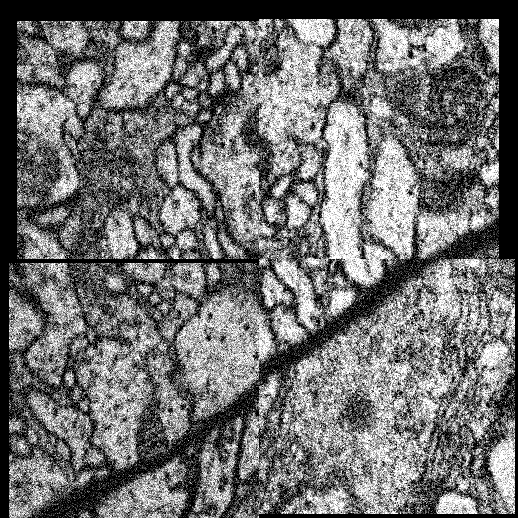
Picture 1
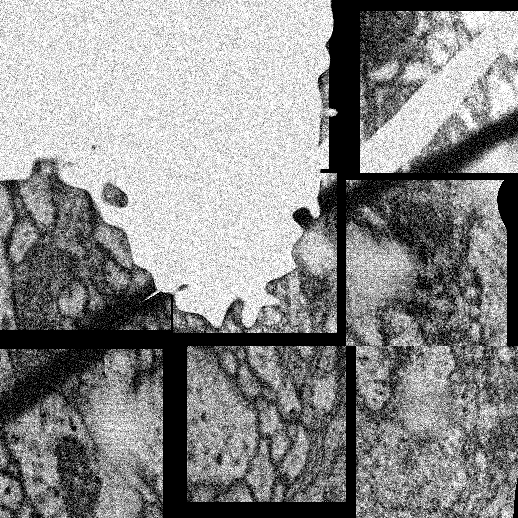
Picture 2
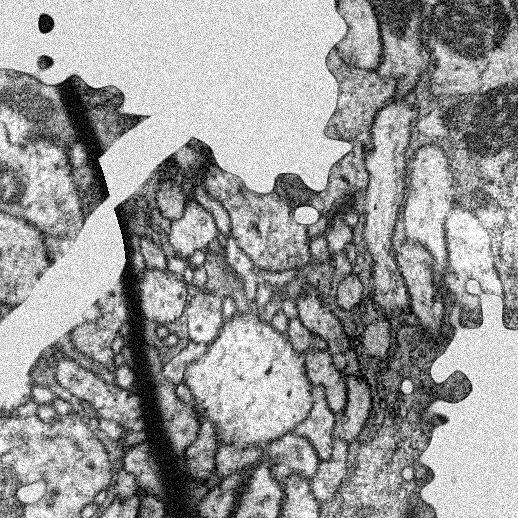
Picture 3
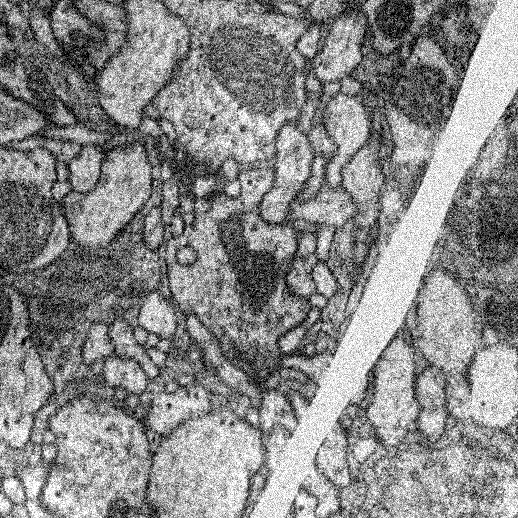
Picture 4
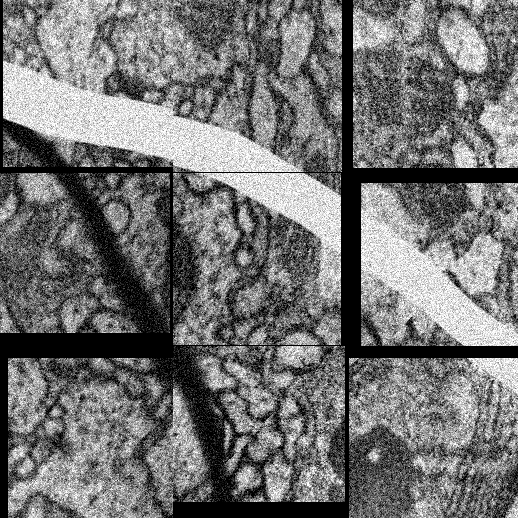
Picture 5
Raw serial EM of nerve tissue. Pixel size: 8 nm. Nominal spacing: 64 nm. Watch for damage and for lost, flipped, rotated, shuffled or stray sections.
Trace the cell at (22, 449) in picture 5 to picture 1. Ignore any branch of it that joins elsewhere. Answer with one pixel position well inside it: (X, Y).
(16, 444)

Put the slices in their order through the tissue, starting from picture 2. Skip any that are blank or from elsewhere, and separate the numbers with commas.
2, 3, 1, 4, 5

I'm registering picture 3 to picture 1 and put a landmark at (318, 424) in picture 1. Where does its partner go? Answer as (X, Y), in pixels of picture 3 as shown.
(386, 508)

